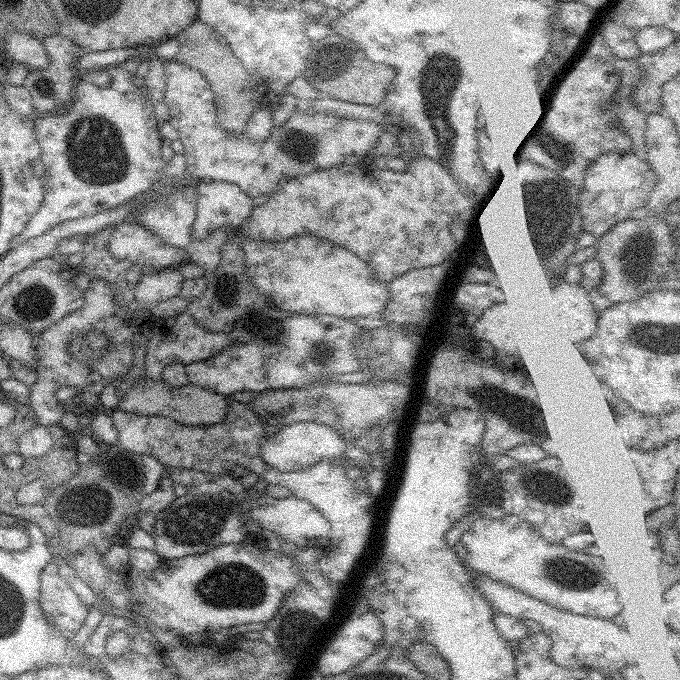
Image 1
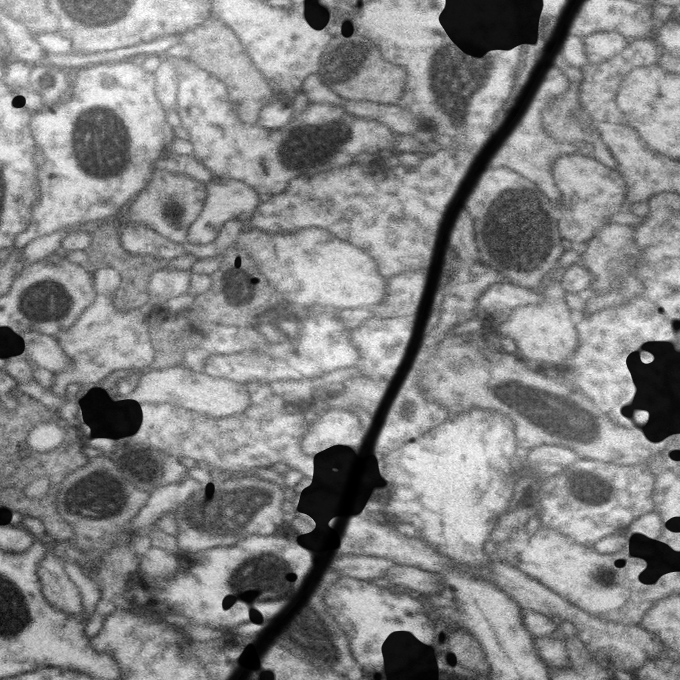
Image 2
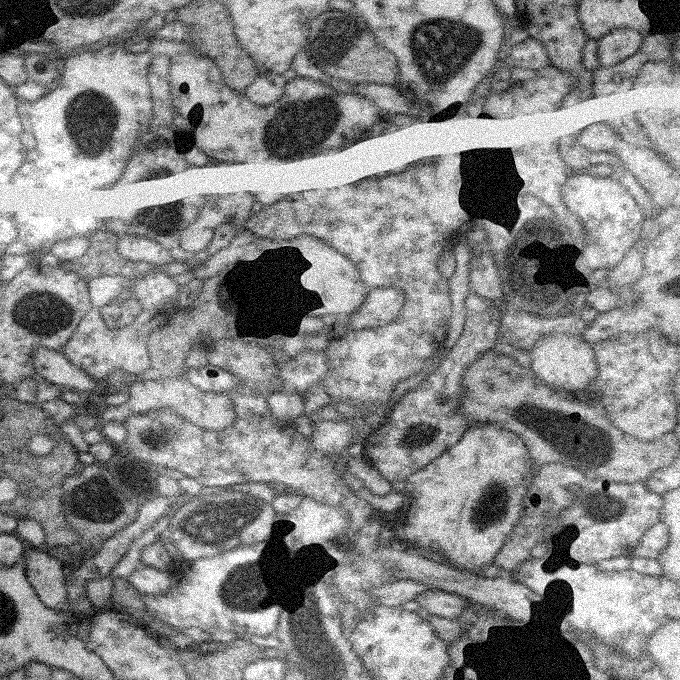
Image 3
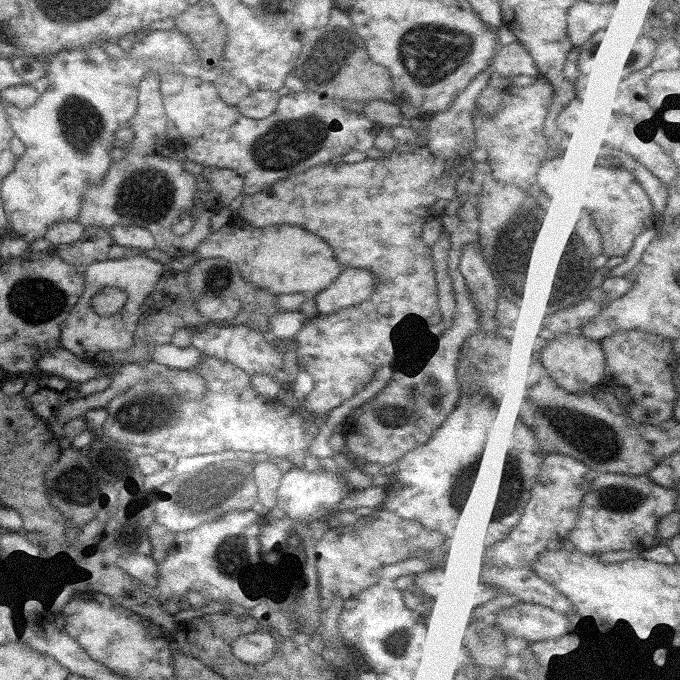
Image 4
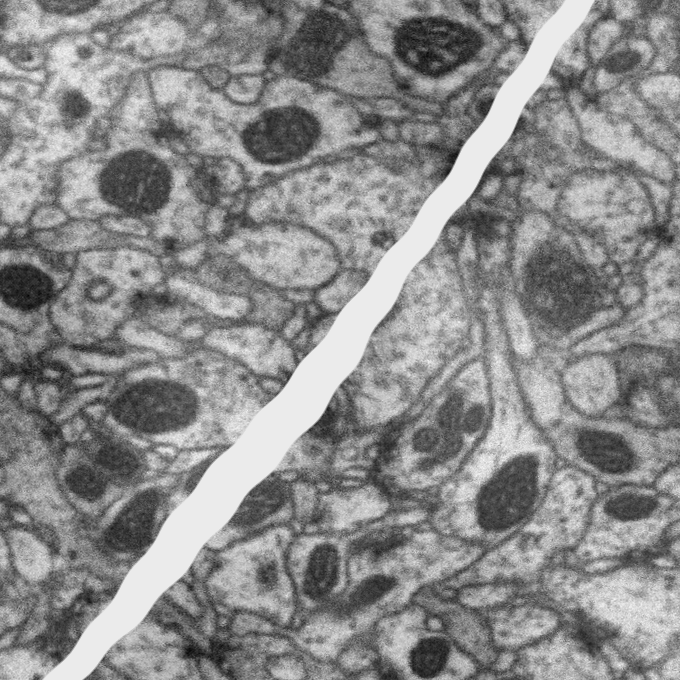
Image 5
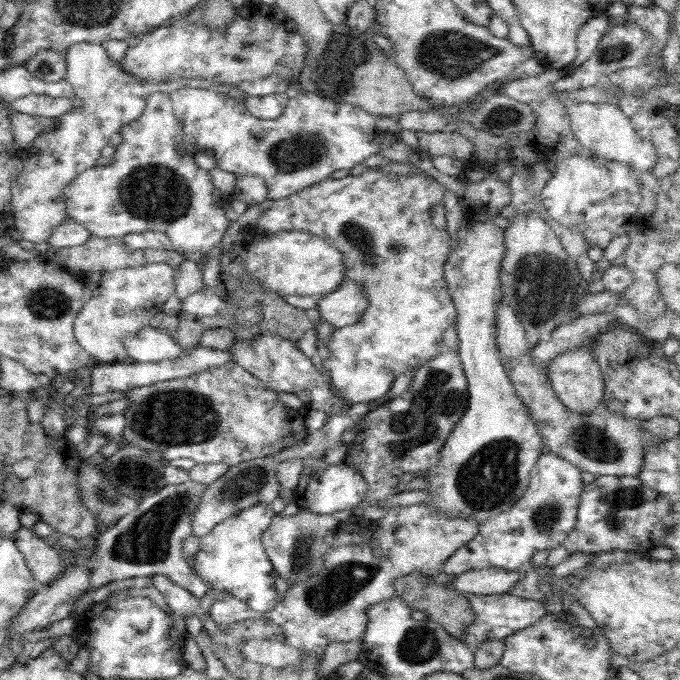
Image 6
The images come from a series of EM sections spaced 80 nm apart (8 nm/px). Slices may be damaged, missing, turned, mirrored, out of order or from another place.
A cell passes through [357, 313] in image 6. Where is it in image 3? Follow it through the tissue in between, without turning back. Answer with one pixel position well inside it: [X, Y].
[382, 306]

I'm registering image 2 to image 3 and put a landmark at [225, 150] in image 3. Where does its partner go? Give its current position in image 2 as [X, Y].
[234, 167]

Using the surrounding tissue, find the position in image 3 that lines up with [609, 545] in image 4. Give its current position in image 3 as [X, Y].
[597, 556]

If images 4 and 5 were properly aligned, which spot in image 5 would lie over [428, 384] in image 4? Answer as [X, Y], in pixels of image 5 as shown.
[462, 405]

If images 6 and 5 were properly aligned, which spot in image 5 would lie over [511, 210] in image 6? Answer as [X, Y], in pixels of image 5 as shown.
[524, 220]

